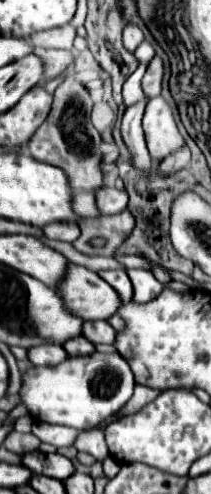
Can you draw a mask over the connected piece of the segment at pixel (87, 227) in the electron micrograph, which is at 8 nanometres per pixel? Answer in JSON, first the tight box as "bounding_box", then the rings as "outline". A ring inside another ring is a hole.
{"bounding_box":[73,210,133,256],"outline":[[[123,210],[121,214],[113,214],[113,216],[81,218],[79,228],[81,228],[81,236],[73,242],[75,250],[87,256],[113,256],[113,252],[119,250],[119,246],[129,238],[133,230],[133,214],[129,210]],[[95,236],[107,238],[107,244],[103,248],[93,248],[89,240]]]}

